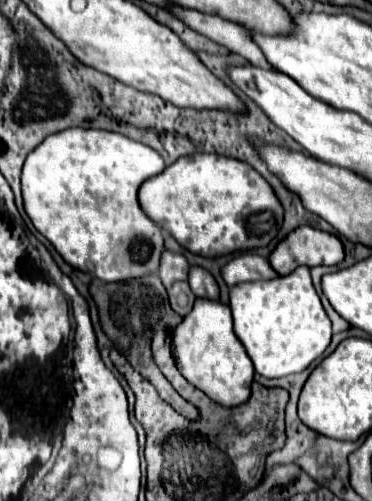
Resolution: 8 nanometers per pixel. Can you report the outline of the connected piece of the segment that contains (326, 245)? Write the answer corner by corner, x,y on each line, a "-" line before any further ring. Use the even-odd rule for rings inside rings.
300,226
292,230
270,254
272,268
286,276
298,266
336,266
344,260
344,246
338,236
312,228

